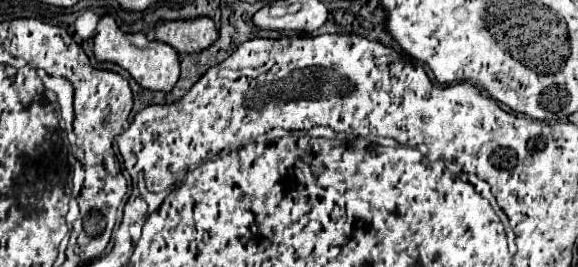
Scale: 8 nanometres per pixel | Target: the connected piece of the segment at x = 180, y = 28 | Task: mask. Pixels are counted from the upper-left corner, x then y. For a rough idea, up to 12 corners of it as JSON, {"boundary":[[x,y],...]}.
{"boundary":[[211,18],[159,22],[155,40],[195,54],[219,38]]}

